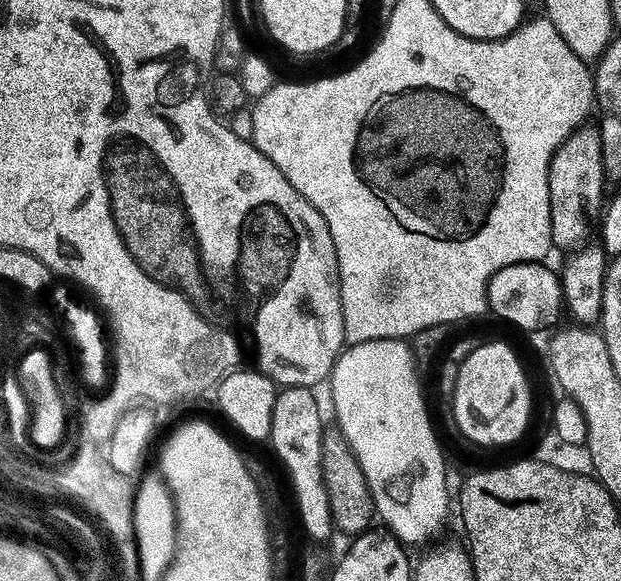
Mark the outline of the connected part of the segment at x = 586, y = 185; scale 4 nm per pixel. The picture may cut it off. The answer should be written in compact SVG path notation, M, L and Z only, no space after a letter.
M585 124L574 131L554 152L548 169L550 184L550 232L552 245L558 251L571 252L587 243L588 197L605 184L603 152L600 146L600 132L595 125Z

